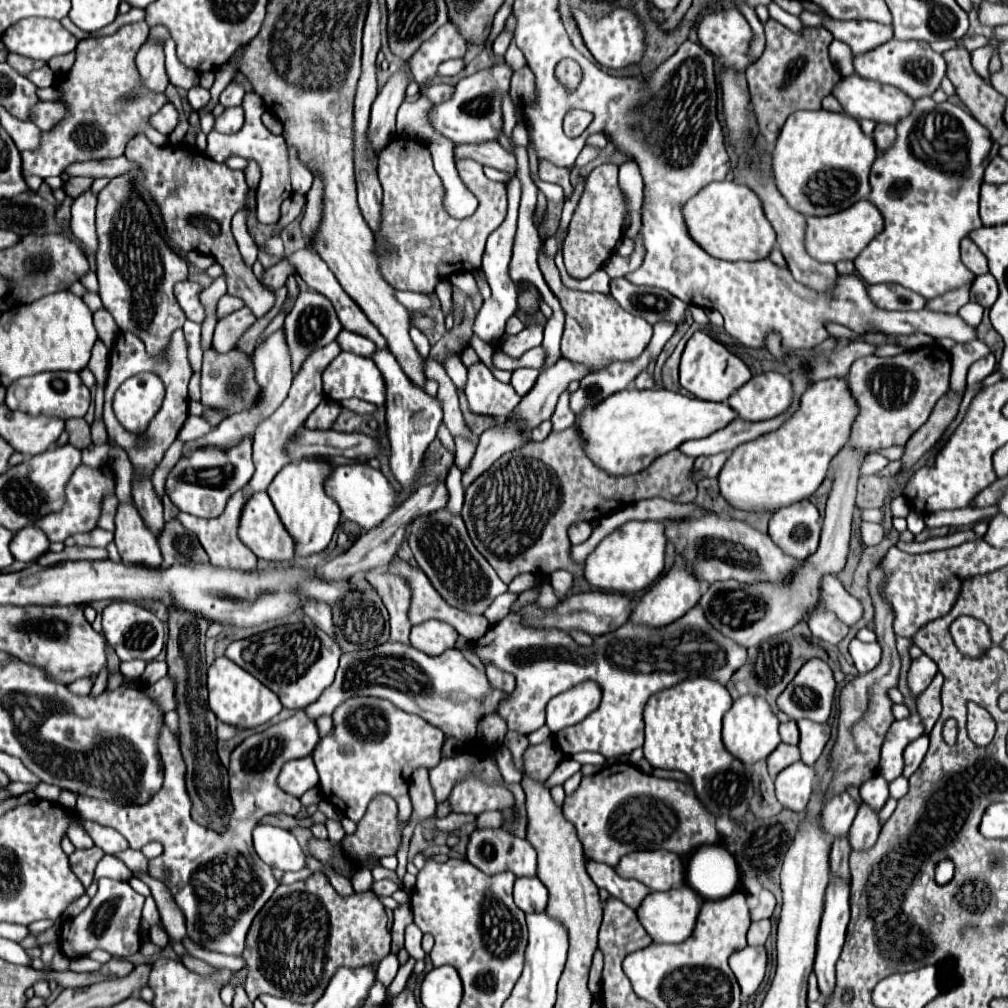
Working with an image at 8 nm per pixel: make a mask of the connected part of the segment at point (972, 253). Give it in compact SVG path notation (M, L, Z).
M970 237L962 239L962 263L964 263L974 275L984 275L984 273L988 273L986 257L984 257L984 253L976 247L976 243L974 243Z

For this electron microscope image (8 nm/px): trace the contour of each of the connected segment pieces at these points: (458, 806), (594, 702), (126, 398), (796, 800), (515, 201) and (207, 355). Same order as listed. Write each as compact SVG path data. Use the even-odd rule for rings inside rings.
M464 779L452 789L448 801L456 813L480 815L490 809L512 807L514 795L502 785L486 785L480 779Z
M582 681L572 689L556 695L546 707L548 729L552 733L558 733L564 727L580 723L600 705L600 697L600 685L594 681Z
M138 373L126 379L114 395L114 415L120 425L140 435L164 399L164 383L154 373Z
M802 761L792 763L776 777L776 799L792 811L804 811L812 795L816 773Z
M517 176L513 177L507 186L507 198L508 198L508 215L504 219L504 223L498 227L489 235L484 254L482 257L481 270L486 275L486 281L492 289L492 297L488 301L484 301L476 321L474 321L474 327L472 331L484 339L484 341L492 341L492 339L500 339L504 335L504 327L506 327L506 321L516 313L518 305L516 305L516 299L518 299L518 293L516 293L516 283L510 279L508 275L508 265L510 265L510 257L512 257L512 245L514 245L514 233L516 233L516 219L518 219L518 205L520 205L521 199L521 183Z
M212 347L204 351L204 363L202 363L202 379L200 379L200 403L206 409L220 411L226 417L236 415L240 411L248 411L260 395L260 385L254 375L254 365L248 353L240 349L230 349L228 353L218 353Z

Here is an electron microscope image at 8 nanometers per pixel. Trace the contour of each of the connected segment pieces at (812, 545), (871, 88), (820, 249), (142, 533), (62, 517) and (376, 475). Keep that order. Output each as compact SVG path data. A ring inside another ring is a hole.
M804 499L794 505L780 507L770 519L768 535L786 555L790 555L794 559L806 559L818 547L820 527L822 527L822 521L820 521L818 509L808 499ZM798 525L802 525L810 531L808 539L796 541L792 537L794 527L798 527Z
M850 75L850 77L842 77L834 89L832 95L838 99L838 103L842 105L844 113L854 117L854 119L872 119L876 123L898 123L904 115L908 115L908 111L912 111L912 99L908 95L904 95L900 89L892 87L892 85L882 85L870 79L864 79L860 75Z
M866 199L858 201L856 205L838 211L828 217L808 217L806 219L806 237L804 245L810 257L822 263L838 263L846 259L856 259L858 253L882 231L884 219L880 211Z
M120 503L118 507L114 543L126 565L158 569L162 563L158 539L148 531L148 527L144 527L144 521L132 503Z
M80 465L74 475L70 477L70 481L66 483L66 503L58 513L50 513L40 517L34 525L38 529L42 529L50 541L64 541L66 537L74 535L74 533L88 533L96 527L100 511L102 511L102 501L106 495L112 495L116 487L116 477L110 465L102 467L88 467L88 465Z
M354 463L354 465L336 465L334 471L324 481L324 491L334 497L334 501L340 505L342 515L348 521L358 523L366 531L380 525L384 517L388 517L394 511L396 505L396 491L388 483L388 479L380 473L380 469L368 467L368 463Z

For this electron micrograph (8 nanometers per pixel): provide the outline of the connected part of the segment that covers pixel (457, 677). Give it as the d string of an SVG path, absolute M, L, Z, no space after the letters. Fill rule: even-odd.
M384 643L374 649L360 649L358 653L344 653L340 657L340 667L336 671L334 683L304 711L310 719L320 715L332 715L332 711L350 697L372 695L392 701L406 713L420 715L430 725L438 727L446 737L456 737L460 741L472 741L478 723L498 711L498 705L508 699L504 691L494 689L488 683L484 671L474 667L464 659L464 655L452 647L438 657L430 657L414 647L404 647L402 643Z

